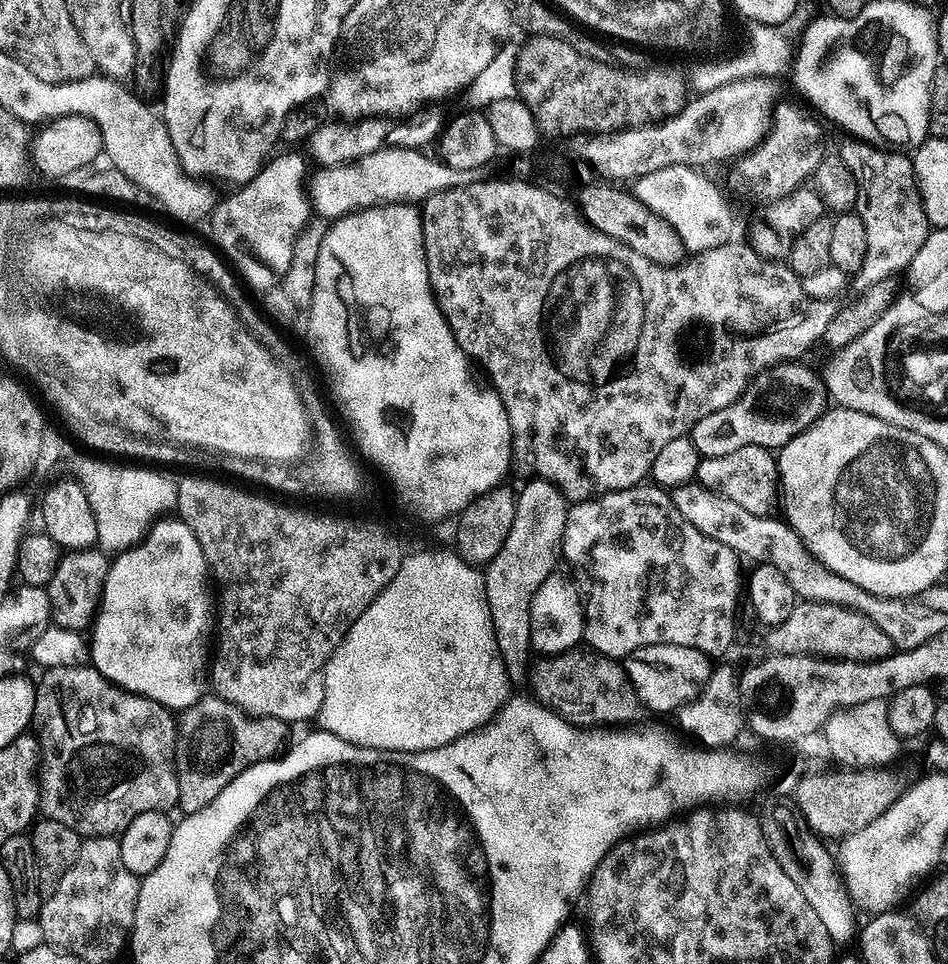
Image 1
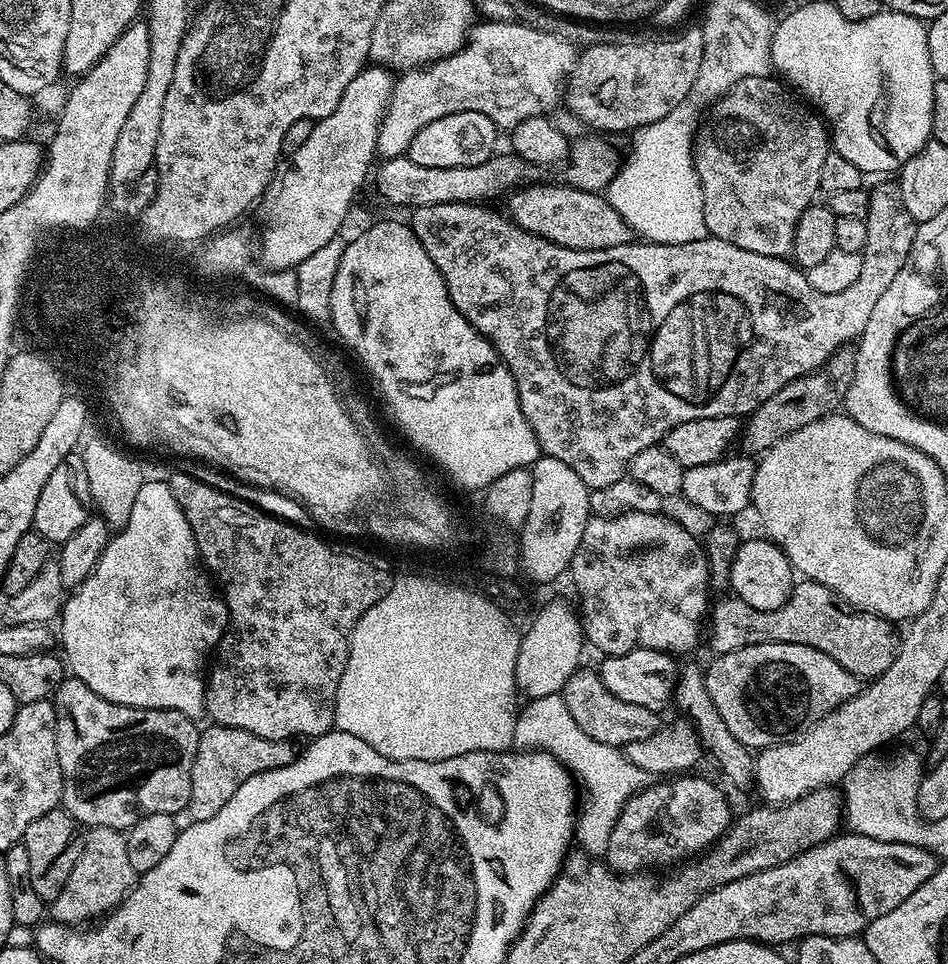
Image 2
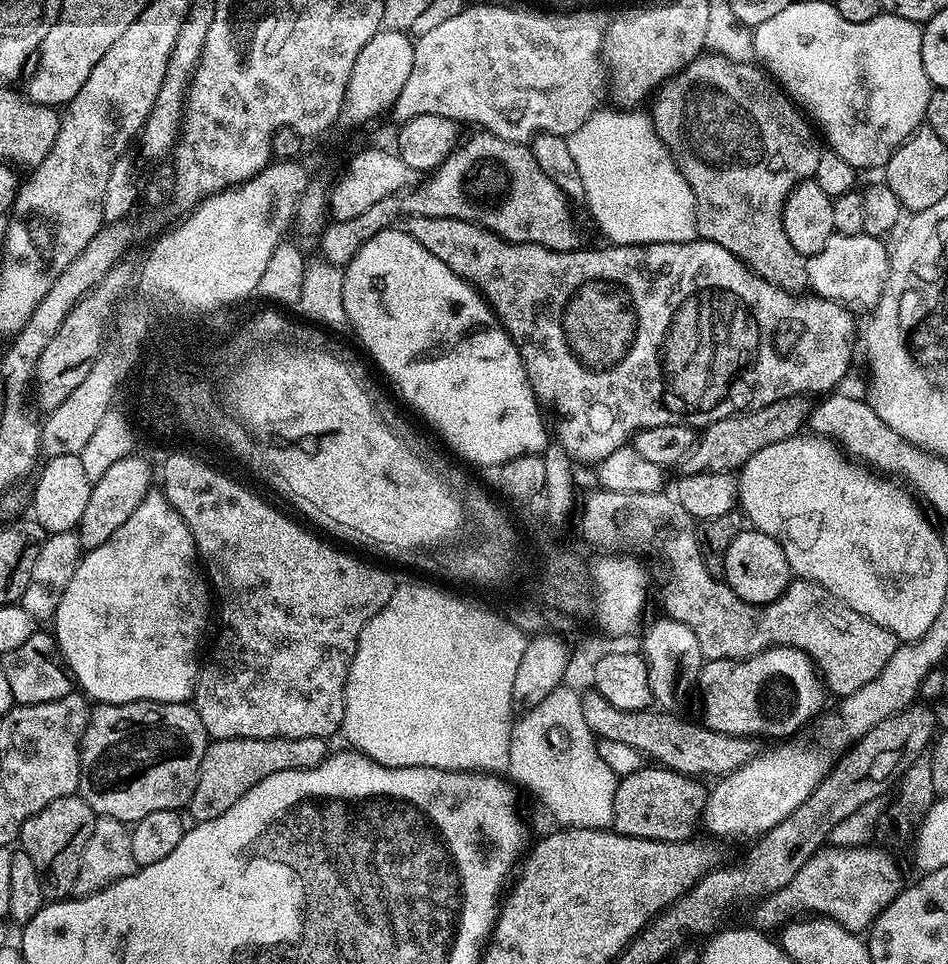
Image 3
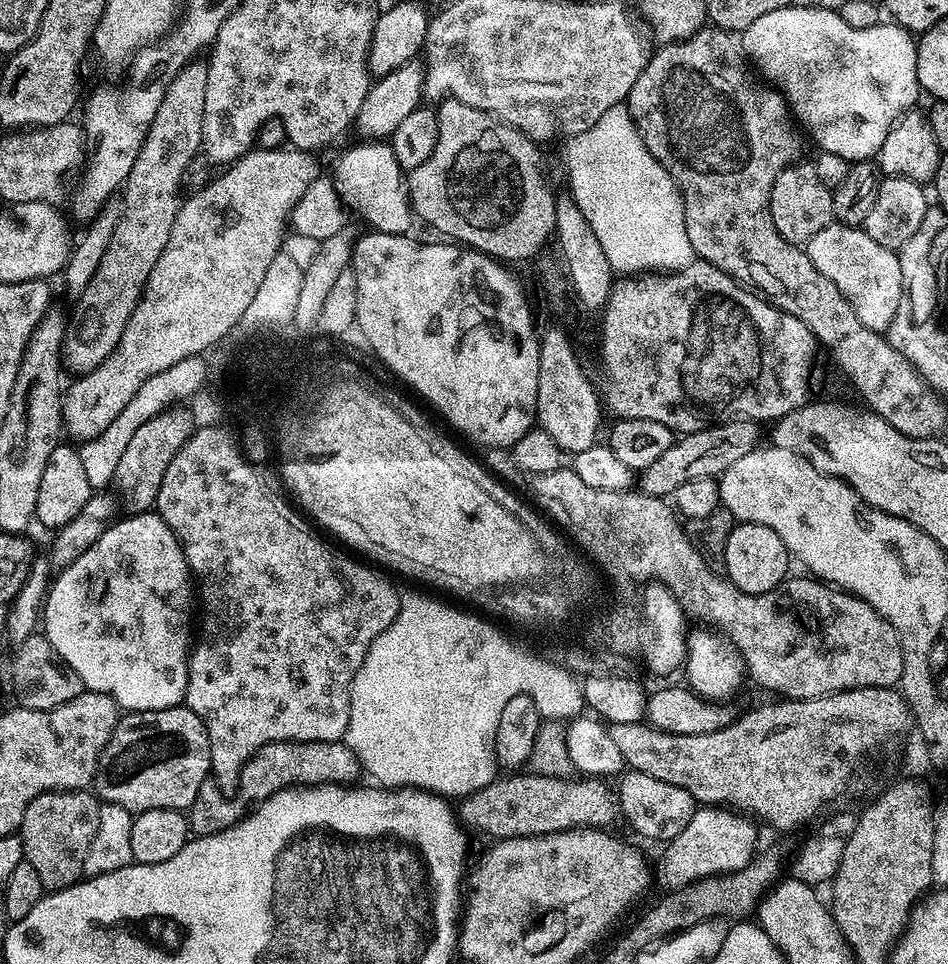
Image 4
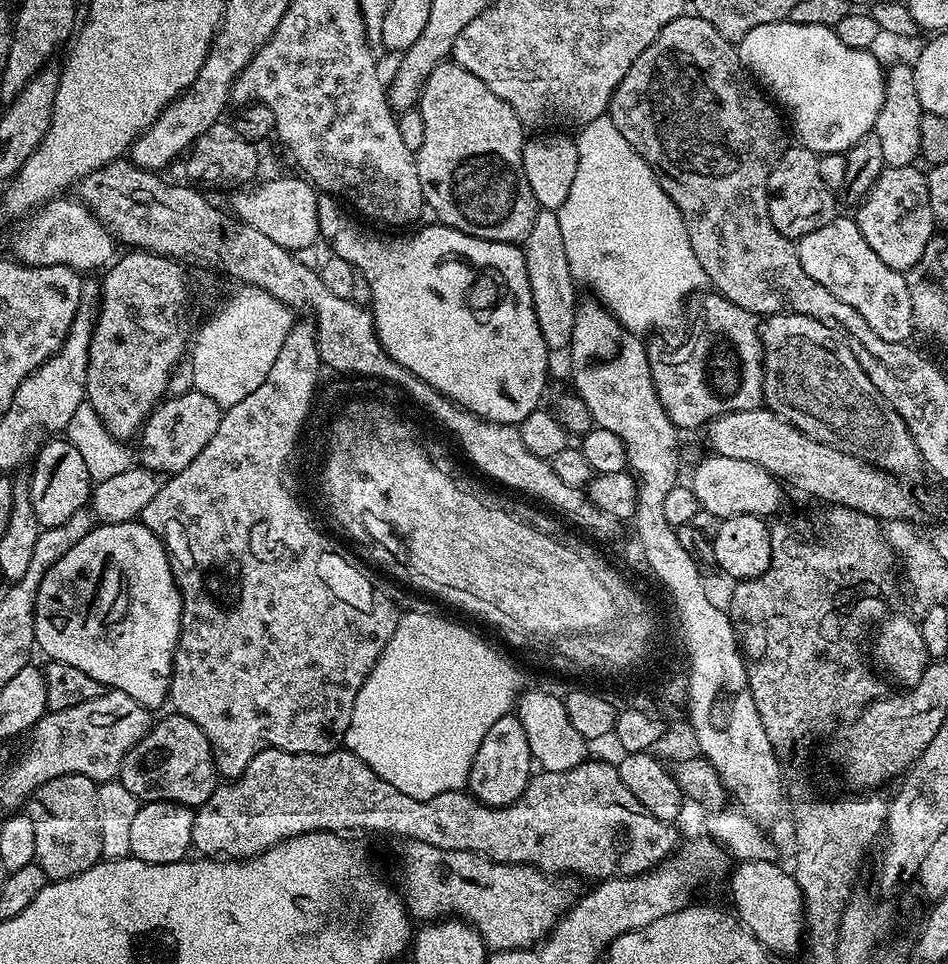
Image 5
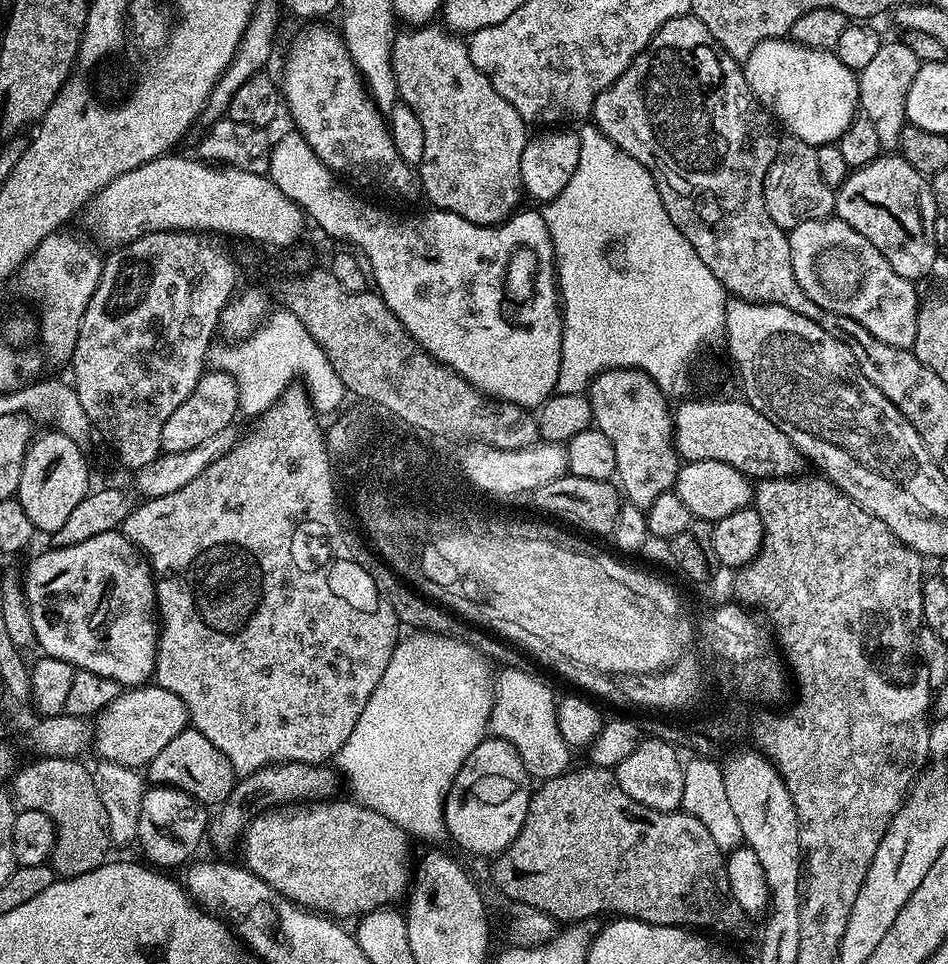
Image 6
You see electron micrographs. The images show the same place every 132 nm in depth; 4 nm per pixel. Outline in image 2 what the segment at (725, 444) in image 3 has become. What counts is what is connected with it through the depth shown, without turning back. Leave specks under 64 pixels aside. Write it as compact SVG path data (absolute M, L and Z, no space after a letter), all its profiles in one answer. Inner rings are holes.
M842 347L821 368L782 386L778 394L766 398L766 402L762 402L762 406L758 406L747 417L738 437L739 451L744 454L763 454L782 442L782 438L794 434L794 430L802 430L802 426L810 426L810 422L818 422L818 418L839 413L854 382L856 354L855 347Z

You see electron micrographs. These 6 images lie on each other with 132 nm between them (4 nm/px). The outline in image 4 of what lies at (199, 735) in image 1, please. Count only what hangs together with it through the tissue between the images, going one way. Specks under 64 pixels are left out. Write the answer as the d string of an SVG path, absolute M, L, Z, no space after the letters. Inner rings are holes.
M287 740L277 744L267 744L258 749L246 762L242 770L240 789L236 791L235 796L231 798L223 796L218 786L211 782L206 782L202 790L198 790L198 798L194 798L192 807L186 812L188 826L196 836L218 834L244 819L253 806L261 804L284 789L324 784L352 786L357 783L355 780L359 776L362 776L360 759L348 749L347 744L339 740L334 742Z

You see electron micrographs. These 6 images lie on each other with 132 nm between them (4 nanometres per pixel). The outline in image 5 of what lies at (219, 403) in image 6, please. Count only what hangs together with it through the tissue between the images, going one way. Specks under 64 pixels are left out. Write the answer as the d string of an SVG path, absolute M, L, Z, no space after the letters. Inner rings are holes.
M189 390L169 395L163 402L156 404L139 429L139 463L157 474L186 470L186 466L190 466L190 462L202 454L206 442L214 438L214 430L218 430L221 415L222 409L214 402L214 398L206 398L206 394L201 392Z

